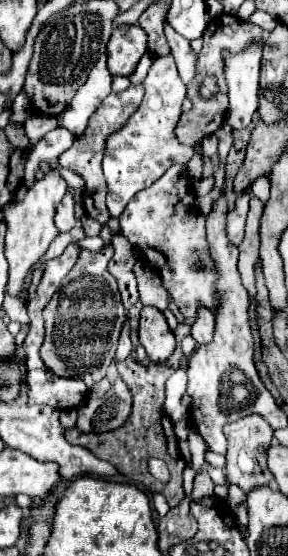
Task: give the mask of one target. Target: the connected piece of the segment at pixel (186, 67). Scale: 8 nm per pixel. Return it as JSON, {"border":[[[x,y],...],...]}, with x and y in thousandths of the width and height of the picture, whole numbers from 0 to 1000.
{"border":[[[573,38],[573,67],[580,67],[580,77],[594,85],[594,99],[615,113],[622,135],[628,135],[635,149],[649,153],[677,135],[677,99],[663,95],[656,74],[642,67],[628,67],[580,38]]]}

